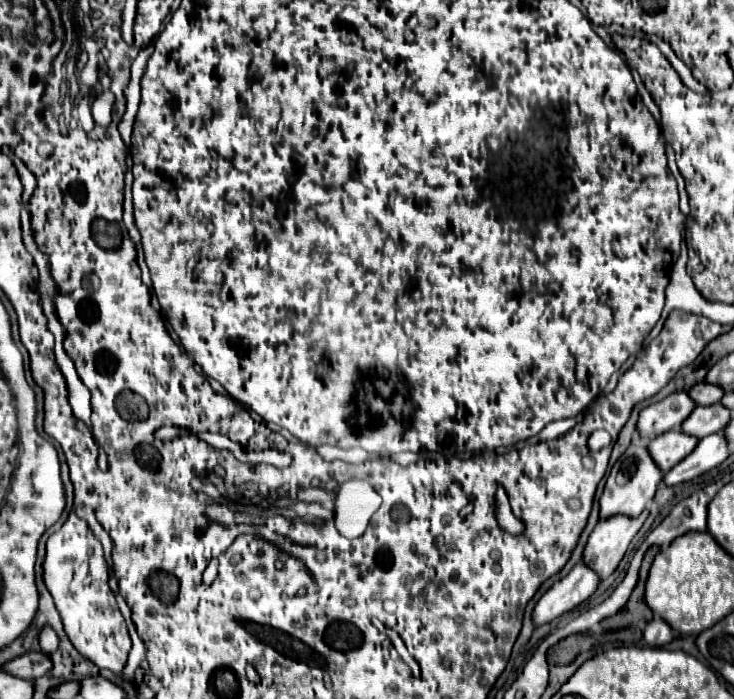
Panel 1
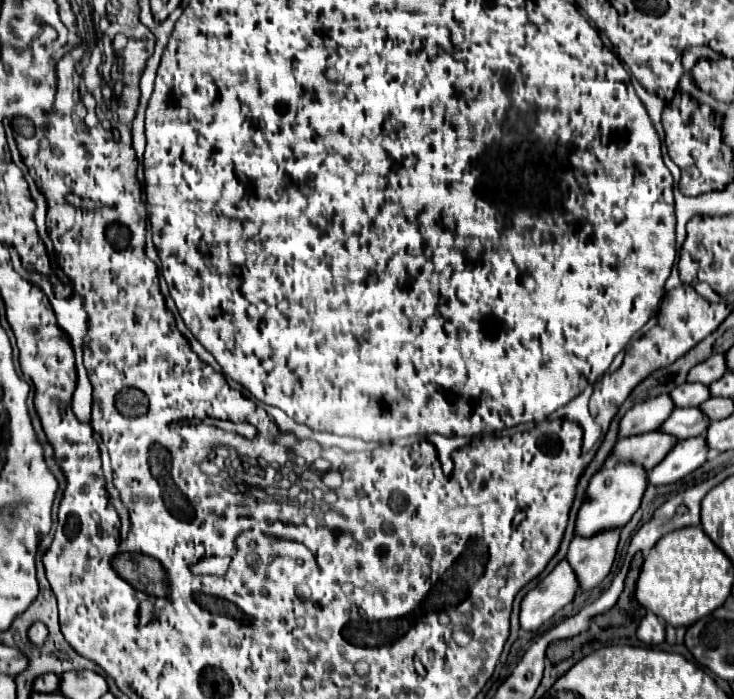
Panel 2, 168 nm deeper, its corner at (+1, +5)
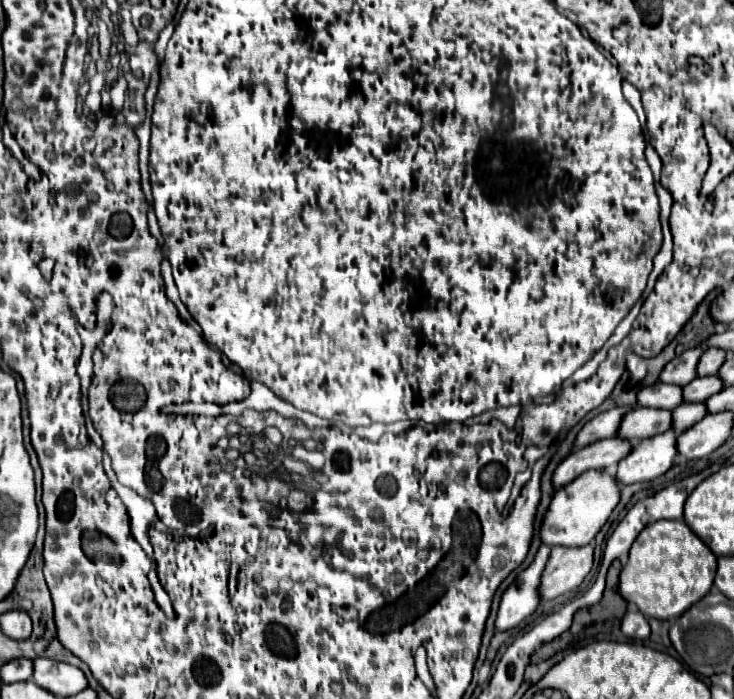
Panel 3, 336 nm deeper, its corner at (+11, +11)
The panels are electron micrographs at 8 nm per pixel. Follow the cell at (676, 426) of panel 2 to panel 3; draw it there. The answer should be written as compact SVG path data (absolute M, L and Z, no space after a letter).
M632 408L624 414L618 436L628 442L636 442L640 438L656 436L672 428L672 412L660 408Z

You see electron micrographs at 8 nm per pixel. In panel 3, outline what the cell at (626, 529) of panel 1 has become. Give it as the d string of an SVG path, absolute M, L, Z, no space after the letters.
M592 546L552 548L550 560L542 572L542 580L538 586L540 602L554 600L560 594L576 590L592 568L592 556L594 556Z

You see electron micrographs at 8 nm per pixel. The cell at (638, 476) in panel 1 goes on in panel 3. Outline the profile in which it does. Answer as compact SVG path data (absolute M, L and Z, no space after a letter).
M584 472L584 476L578 476L572 484L566 484L560 488L540 526L540 540L546 546L566 546L566 548L582 548L592 542L592 538L598 534L598 530L606 524L608 516L616 508L620 500L620 490L616 484L616 478L608 472Z

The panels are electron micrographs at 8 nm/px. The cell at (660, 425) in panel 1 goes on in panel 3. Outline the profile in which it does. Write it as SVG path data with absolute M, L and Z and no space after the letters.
M618 406L618 408L612 408L612 410L608 410L608 412L598 414L594 420L586 422L584 428L576 434L574 450L580 450L580 448L584 448L584 446L588 446L588 444L594 444L594 442L598 442L598 440L616 436L618 424L620 424L620 416L624 416L626 410L632 410L632 408Z

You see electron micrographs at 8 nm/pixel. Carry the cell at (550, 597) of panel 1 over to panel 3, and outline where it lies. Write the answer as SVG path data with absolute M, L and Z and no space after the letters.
M540 546L532 564L518 574L518 578L504 590L496 614L496 630L504 632L510 628L516 628L522 620L526 620L538 606L538 584L544 570L544 564L548 562L550 548Z

